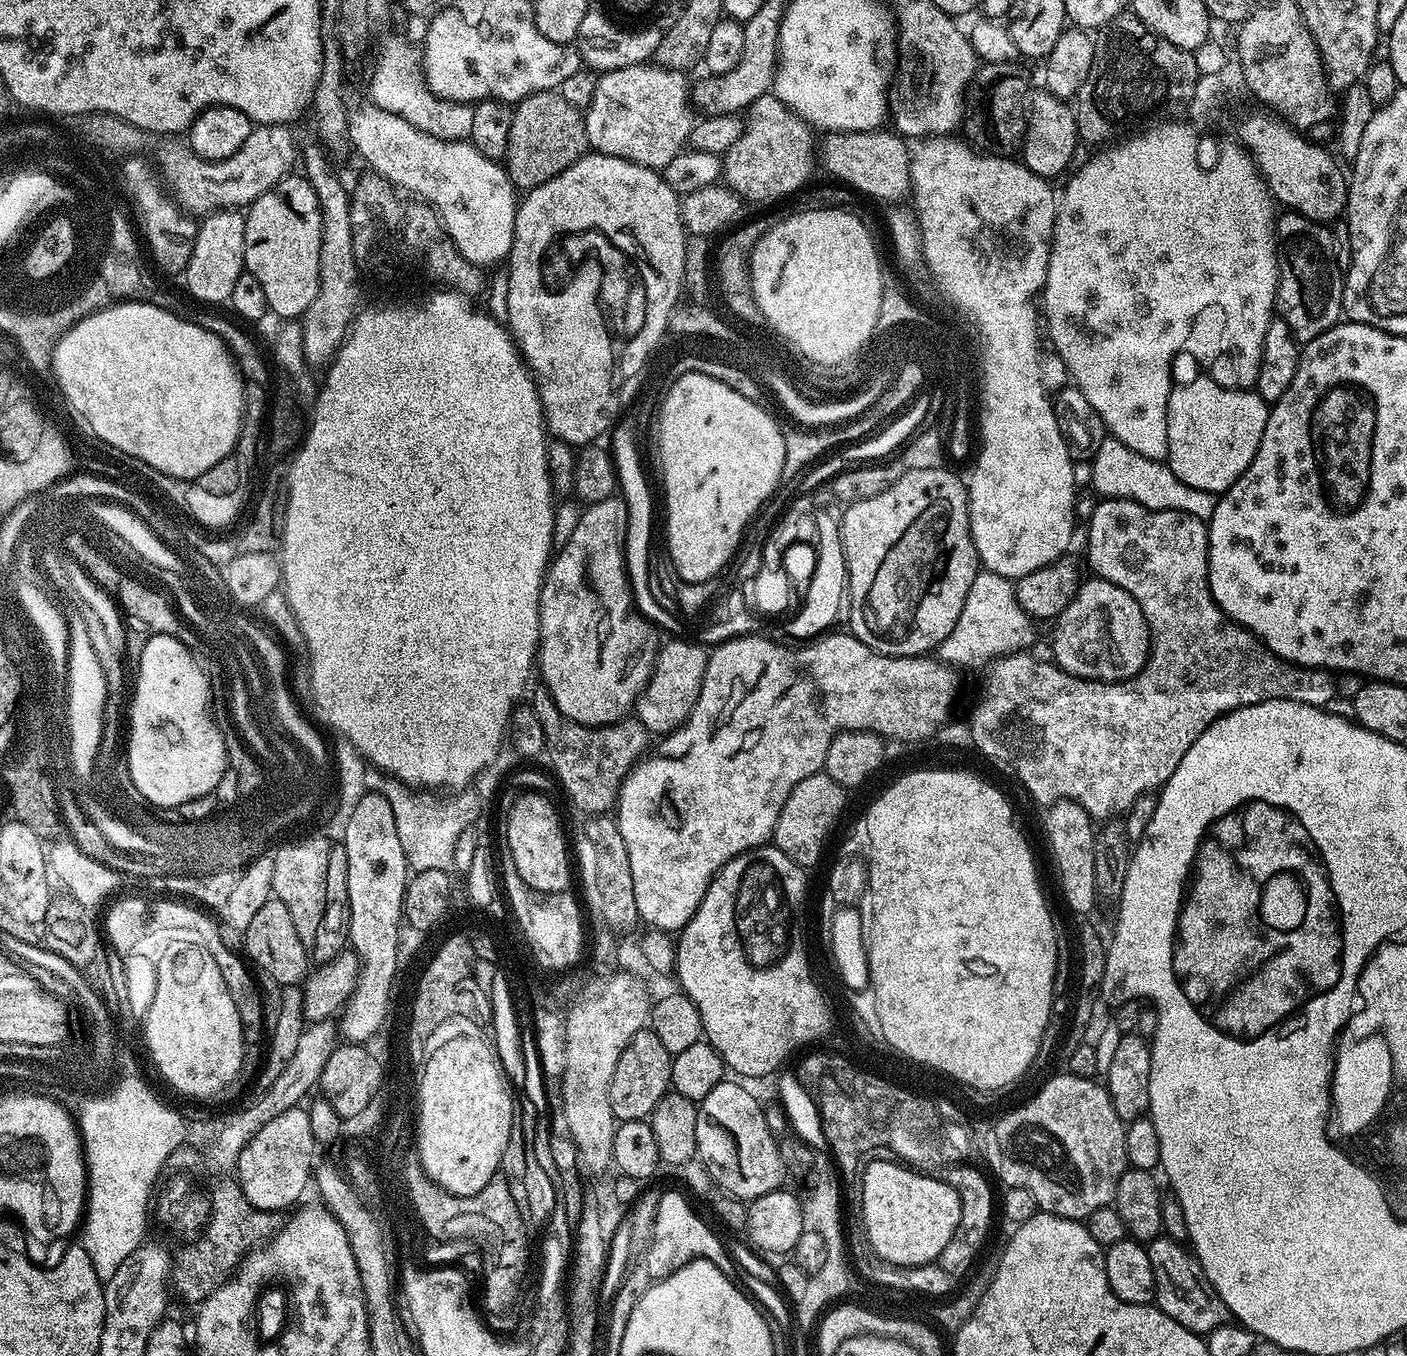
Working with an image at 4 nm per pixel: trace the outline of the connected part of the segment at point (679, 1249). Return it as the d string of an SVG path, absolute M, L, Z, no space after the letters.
M661 1191L658 1202L656 1221L653 1222L652 1243L646 1253L648 1255L648 1272L652 1272L652 1280L665 1280L671 1272L677 1272L682 1266L686 1266L691 1260L708 1260L726 1278L733 1282L741 1279L742 1273L737 1261L728 1257L724 1244L700 1221L700 1216L688 1205L688 1200L680 1192Z

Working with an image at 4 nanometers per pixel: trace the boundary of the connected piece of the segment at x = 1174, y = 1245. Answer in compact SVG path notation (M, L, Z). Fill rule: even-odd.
M1157 1238L1147 1245L1147 1250L1150 1254L1150 1266L1154 1266L1155 1307L1174 1318L1178 1326L1186 1326L1186 1330L1197 1334L1213 1332L1229 1323L1230 1313L1226 1302L1222 1302L1222 1298L1206 1278L1199 1260L1181 1241Z

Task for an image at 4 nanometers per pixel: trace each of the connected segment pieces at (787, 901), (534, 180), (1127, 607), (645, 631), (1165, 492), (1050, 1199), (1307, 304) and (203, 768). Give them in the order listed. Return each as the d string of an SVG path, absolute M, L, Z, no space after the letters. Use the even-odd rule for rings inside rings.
M775 846L751 848L749 852L735 856L733 860L722 866L722 870L710 882L698 910L690 918L688 925L680 929L678 939L675 941L676 967L674 976L680 979L681 985L679 984L679 987L684 995L690 997L694 1002L694 1006L698 1006L698 1014L702 1018L702 1026L704 1027L703 1039L719 1052L725 1065L731 1071L733 1068L737 1072L737 1074L735 1073L737 1077L768 1076L772 1071L775 1073L777 1070L783 1069L784 1059L789 1049L794 1049L799 1044L805 1044L805 1041L813 1040L813 1037L819 1036L820 1032L824 1032L825 1029L824 1004L821 1004L816 988L813 988L812 984L809 983L808 971L804 964L804 954L800 952L800 937L797 931L796 912L800 911L801 906L805 904L804 891L808 888L804 876L806 876L805 869L796 865L782 850Z
M558 90L530 94L513 107L506 169L517 189L537 188L542 182L550 182L588 151L581 109L570 106Z
M1099 578L1085 579L1076 596L1062 610L1054 621L1056 629L1052 632L1052 656L1057 668L1069 672L1071 676L1081 676L1083 680L1103 680L1105 682L1119 682L1136 676L1144 669L1148 662L1150 651L1150 637L1148 623L1134 598L1126 594L1117 584Z
M613 494L602 502L594 502L587 505L581 511L578 518L578 526L574 526L574 534L570 534L570 542L562 546L551 561L550 567L544 574L544 585L540 587L540 643L538 645L538 676L542 679L543 687L548 689L552 700L574 722L587 724L589 726L603 726L616 724L619 720L625 719L635 709L640 695L648 685L652 671L656 665L656 654L662 647L662 640L659 640L658 629L643 612L639 611L634 603L632 585L628 578L628 566L624 562L624 539L628 529L628 507L624 497Z
M1105 438L1102 446L1098 446L1098 454L1091 458L1092 483L1091 491L1097 497L1110 500L1133 500L1152 512L1185 512L1205 522L1211 520L1217 497L1206 490L1194 490L1194 486L1186 486L1180 481L1167 463L1150 458L1142 458L1142 454L1134 454L1130 446L1122 446L1122 442Z
M1074 1075L1067 1079L1056 1080L1055 1084L1048 1084L1043 1095L1035 1100L1031 1107L1008 1116L1007 1120L1000 1124L1000 1134L1006 1134L1006 1132L1020 1134L1016 1146L1024 1142L1022 1136L1026 1136L1026 1132L1032 1132L1032 1128L1028 1130L1028 1126L1036 1126L1034 1132L1044 1132L1044 1130L1054 1132L1056 1136L1060 1136L1054 1140L1062 1140L1062 1144L1066 1146L1064 1150L1068 1154L1068 1160L1076 1160L1078 1164L1076 1186L1062 1184L1066 1186L1062 1190L1060 1180L1058 1184L1050 1184L1048 1180L1046 1186L1032 1186L1034 1190L1038 1190L1038 1196L1034 1196L1034 1202L1039 1211L1049 1212L1067 1220L1084 1222L1090 1214L1094 1214L1094 1210L1109 1207L1116 1199L1118 1182L1129 1167L1124 1137L1126 1124L1118 1118L1107 1087L1103 1083L1095 1084L1096 1082L1095 1079L1086 1076ZM1060 1190L1062 1194L1058 1194ZM1044 1192L1048 1196L1044 1196Z
M1284 210L1276 217L1276 265L1280 281L1276 284L1276 307L1279 319L1290 326L1297 341L1307 342L1330 330L1344 311L1342 264L1336 261L1336 244L1323 223Z
M152 634L147 638L140 652L140 669L136 672L136 693L130 696L130 709L136 713L136 720L128 732L133 762L129 772L149 805L157 804L160 810L179 809L184 803L215 792L224 772L229 769L226 746L213 719L211 694L202 686L210 676L201 662L176 637Z

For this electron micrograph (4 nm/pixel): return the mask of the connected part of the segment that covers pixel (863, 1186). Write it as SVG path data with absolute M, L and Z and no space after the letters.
M888 1158L873 1159L865 1167L858 1191L861 1194L861 1206L864 1208L862 1225L868 1231L868 1241L872 1243L872 1249L891 1264L919 1266L936 1262L955 1226L959 1224L959 1196L955 1190L946 1182L936 1181L932 1177L924 1176L919 1170L913 1170Z

